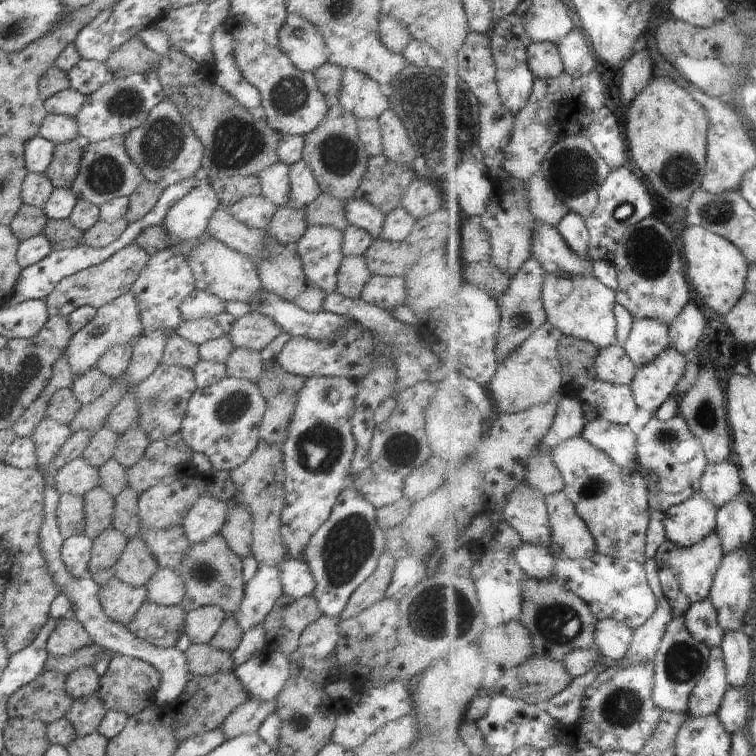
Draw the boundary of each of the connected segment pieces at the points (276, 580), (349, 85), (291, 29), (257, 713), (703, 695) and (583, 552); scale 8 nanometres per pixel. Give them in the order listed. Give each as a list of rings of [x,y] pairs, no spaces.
[[[259,564],[254,578],[245,583],[240,608],[232,614],[243,634],[262,624],[282,594],[278,565]]]
[[[342,68],[339,104],[357,119],[377,120],[388,110],[386,90],[368,75],[352,68]]]
[[[294,12],[287,13],[278,40],[280,50],[301,71],[313,73],[328,63],[329,50],[320,30]]]
[[[248,699],[244,704],[232,710],[228,718],[220,724],[220,732],[226,740],[246,733],[257,733],[267,716],[276,713],[276,701]]]
[[[723,647],[711,649],[711,665],[704,678],[692,693],[690,714],[694,717],[714,716],[723,708],[723,702],[731,689],[728,667]]]
[[[566,491],[547,497],[551,514],[554,554],[574,560],[590,560],[599,553],[599,543],[591,527],[582,516],[574,500]]]

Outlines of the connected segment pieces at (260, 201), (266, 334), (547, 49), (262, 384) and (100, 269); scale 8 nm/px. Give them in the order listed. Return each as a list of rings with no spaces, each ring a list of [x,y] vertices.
[[[263,195],[248,196],[227,206],[230,216],[236,221],[246,224],[250,228],[256,227],[260,230],[268,230],[270,219],[276,212],[277,206],[272,204]]]
[[[251,311],[235,318],[228,337],[235,348],[248,348],[260,352],[282,332],[282,327],[272,318]]]
[[[532,42],[528,48],[528,62],[536,78],[562,77],[567,70],[560,50],[561,43]]]
[[[275,359],[263,361],[263,365],[264,368],[262,368],[257,385],[266,401],[280,392],[294,391],[298,393],[306,382],[303,376],[286,372]]]
[[[132,243],[118,250],[116,254],[112,254],[108,260],[63,278],[44,299],[49,316],[67,317],[73,309],[84,305],[98,309],[100,306],[112,302],[112,300],[116,300],[119,296],[130,293],[130,288],[138,279],[142,269],[148,264],[150,258],[151,255],[143,248]]]

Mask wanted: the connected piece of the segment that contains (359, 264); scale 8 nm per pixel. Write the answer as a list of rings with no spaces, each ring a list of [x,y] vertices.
[[[346,256],[337,269],[336,292],[346,298],[360,299],[360,292],[364,284],[370,280],[371,275],[363,256]]]

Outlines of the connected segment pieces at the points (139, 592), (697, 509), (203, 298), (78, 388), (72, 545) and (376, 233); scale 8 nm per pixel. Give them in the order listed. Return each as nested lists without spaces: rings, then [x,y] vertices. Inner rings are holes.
[[[112,577],[110,582],[100,585],[100,590],[98,590],[98,602],[100,602],[104,614],[124,627],[128,626],[128,622],[132,622],[132,618],[136,616],[136,612],[146,601],[146,585],[128,586],[116,577]]]
[[[702,491],[664,512],[668,538],[684,548],[699,545],[717,530],[719,506]]]
[[[195,288],[180,304],[180,314],[182,314],[184,321],[214,318],[214,316],[226,311],[224,302],[225,300],[220,300],[214,294]]]
[[[97,367],[90,368],[86,374],[75,375],[72,382],[74,398],[81,406],[92,404],[112,386],[114,380],[100,372]]]
[[[84,534],[72,535],[70,538],[64,539],[61,559],[72,578],[90,579],[88,562],[91,550],[92,539]]]
[[[348,197],[345,199],[344,212],[350,224],[366,230],[373,240],[380,239],[385,214],[382,214],[375,206],[364,200]]]

